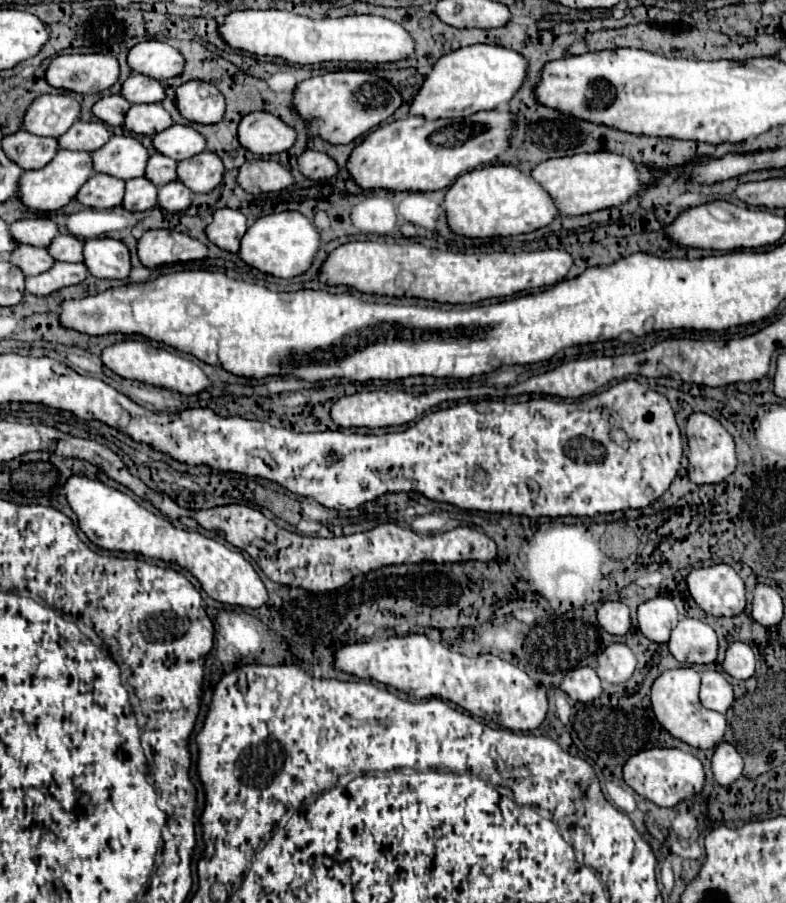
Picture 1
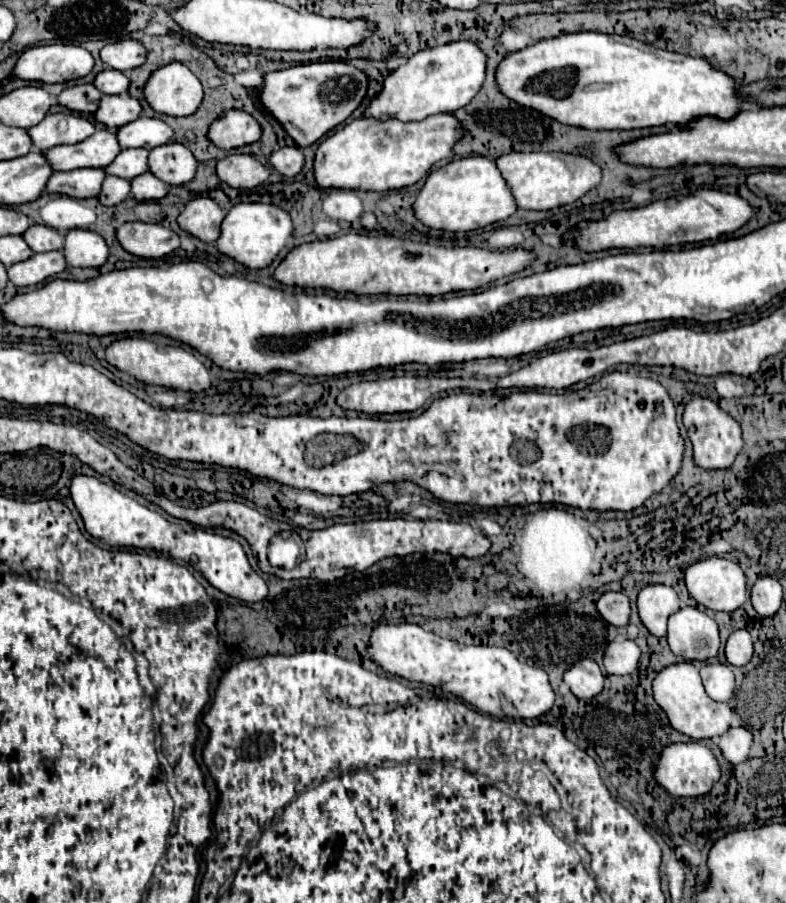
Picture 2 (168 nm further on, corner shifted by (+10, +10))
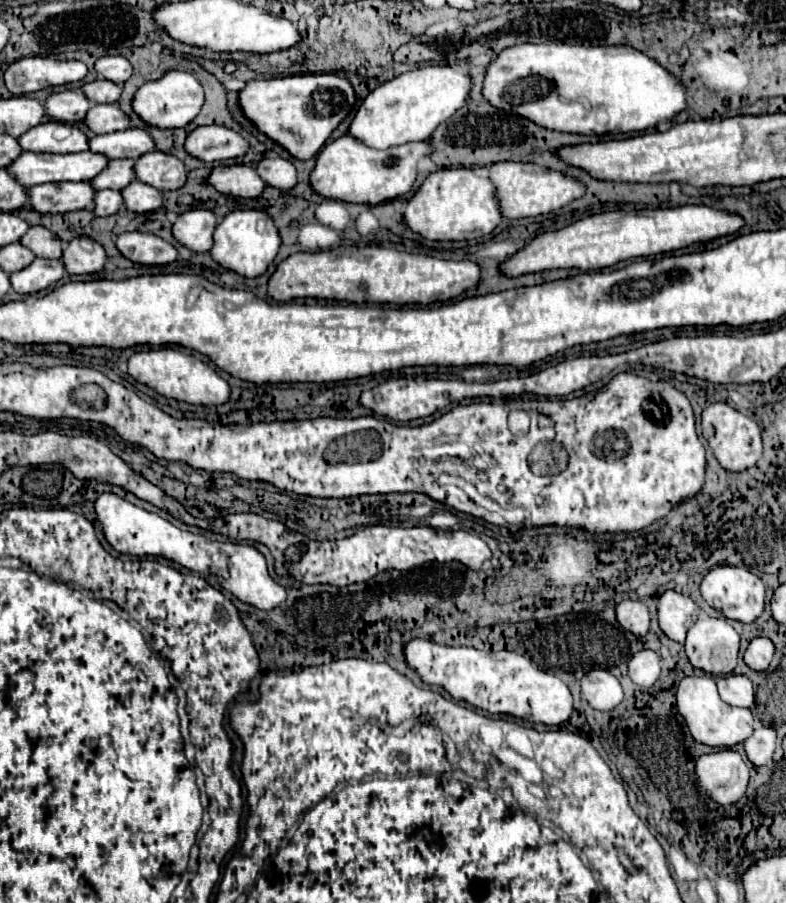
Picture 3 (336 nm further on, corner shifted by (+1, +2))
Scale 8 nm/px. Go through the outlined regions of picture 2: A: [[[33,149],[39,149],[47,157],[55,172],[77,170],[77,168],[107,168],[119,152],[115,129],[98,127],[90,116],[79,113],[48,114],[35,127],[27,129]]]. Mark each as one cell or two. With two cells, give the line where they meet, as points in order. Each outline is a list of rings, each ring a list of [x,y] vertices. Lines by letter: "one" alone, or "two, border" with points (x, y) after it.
A: two, border (98, 128), (86, 139), (77, 143), (52, 146), (43, 152)

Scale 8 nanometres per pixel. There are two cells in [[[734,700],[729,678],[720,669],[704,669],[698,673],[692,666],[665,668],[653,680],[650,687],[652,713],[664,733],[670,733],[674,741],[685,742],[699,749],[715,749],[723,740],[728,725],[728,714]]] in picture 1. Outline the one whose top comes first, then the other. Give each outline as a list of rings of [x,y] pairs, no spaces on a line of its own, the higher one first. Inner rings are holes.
[[[681,666],[660,671],[650,687],[652,713],[664,733],[670,733],[676,742],[685,742],[693,747],[694,751],[715,749],[715,746],[723,740],[729,720],[728,716],[702,706],[699,697],[700,683],[701,673],[694,670],[692,666]]]
[[[710,668],[701,671],[699,688],[700,703],[709,710],[728,716],[734,700],[732,685],[729,678],[720,669]]]

